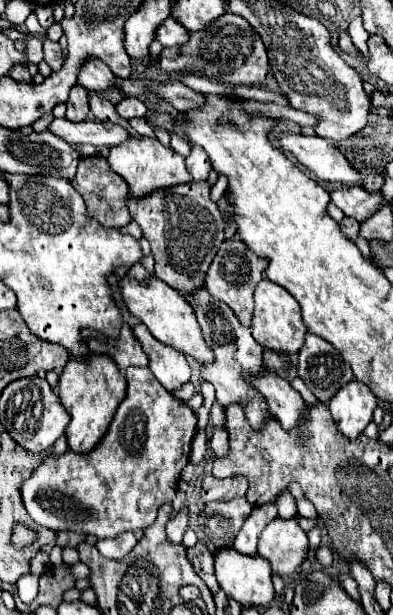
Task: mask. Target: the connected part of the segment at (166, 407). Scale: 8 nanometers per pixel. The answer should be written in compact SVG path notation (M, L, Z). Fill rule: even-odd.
M128 369L128 391L118 405L114 419L100 439L100 443L88 453L66 451L62 455L48 453L48 457L32 471L28 479L20 483L22 503L28 515L42 527L54 531L90 533L98 539L110 539L126 531L142 531L156 519L156 511L164 503L172 503L178 491L178 475L188 463L190 441L196 433L196 415L188 405L174 399L152 375L150 369Z

